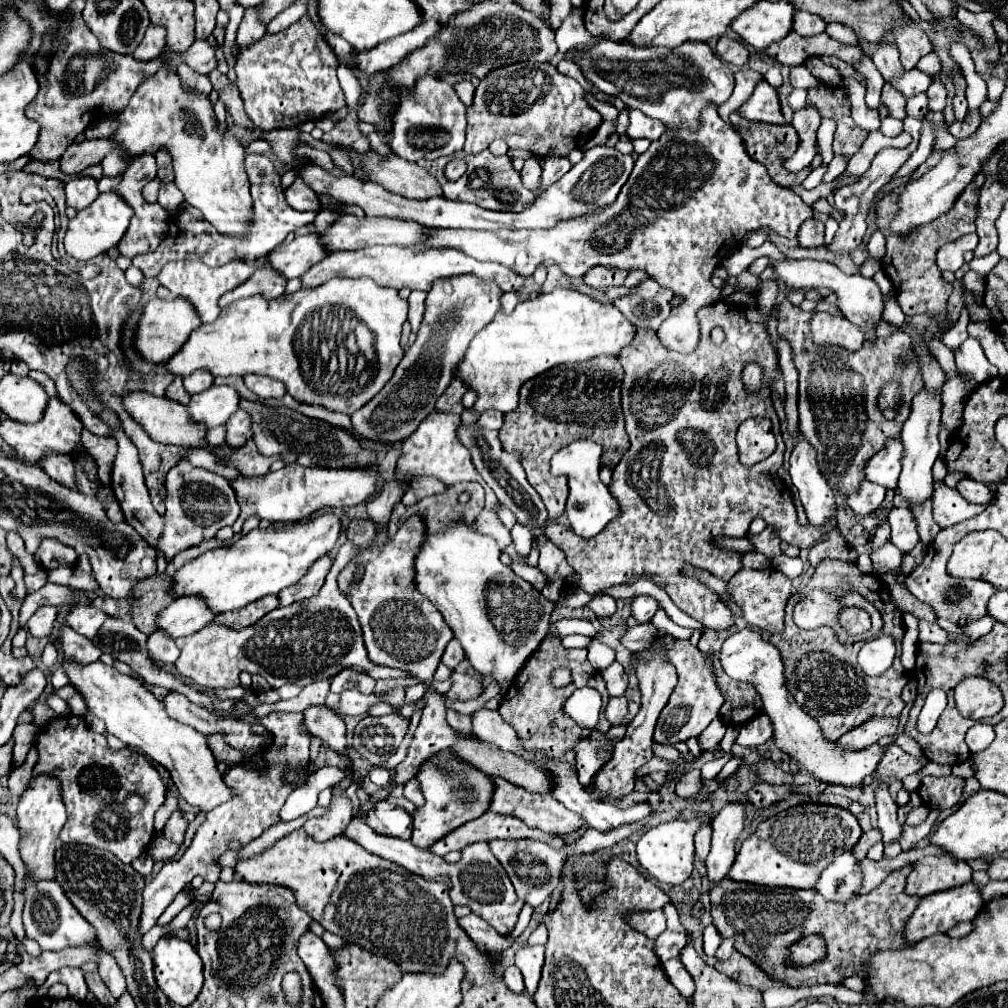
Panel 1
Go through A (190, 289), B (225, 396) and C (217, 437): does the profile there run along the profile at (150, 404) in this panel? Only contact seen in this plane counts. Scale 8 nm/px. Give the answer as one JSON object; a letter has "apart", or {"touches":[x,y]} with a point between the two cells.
{"A":"apart","B":{"touches":[194,421]},"C":{"touches":[203,437]}}

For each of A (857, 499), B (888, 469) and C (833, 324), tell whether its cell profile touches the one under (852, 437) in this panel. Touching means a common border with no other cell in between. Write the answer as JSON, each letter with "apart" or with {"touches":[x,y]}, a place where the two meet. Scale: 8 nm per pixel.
{"A":{"touches":[856,489]},"B":{"touches":[876,453]},"C":{"touches":[829,346]}}

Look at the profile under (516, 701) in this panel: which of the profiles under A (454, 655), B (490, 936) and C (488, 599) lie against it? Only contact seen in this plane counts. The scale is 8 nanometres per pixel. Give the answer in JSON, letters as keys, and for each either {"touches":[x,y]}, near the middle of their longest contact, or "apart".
{"A":"apart","B":"apart","C":{"touches":[523,665]}}

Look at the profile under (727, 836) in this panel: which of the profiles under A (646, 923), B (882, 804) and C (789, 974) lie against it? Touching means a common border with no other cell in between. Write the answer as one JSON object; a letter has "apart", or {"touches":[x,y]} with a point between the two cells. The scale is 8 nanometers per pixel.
{"A":"apart","B":"apart","C":{"touches":[718,882]}}

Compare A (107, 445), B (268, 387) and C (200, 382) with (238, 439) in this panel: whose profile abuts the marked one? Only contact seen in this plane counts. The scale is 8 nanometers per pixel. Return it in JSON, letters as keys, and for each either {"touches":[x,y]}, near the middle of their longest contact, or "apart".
{"A":"apart","B":"apart","C":"apart"}

